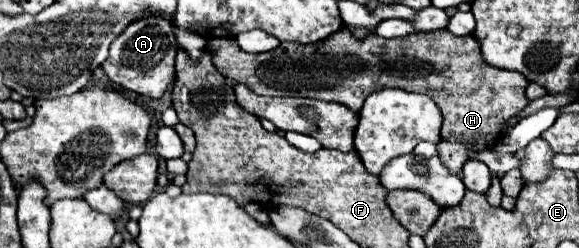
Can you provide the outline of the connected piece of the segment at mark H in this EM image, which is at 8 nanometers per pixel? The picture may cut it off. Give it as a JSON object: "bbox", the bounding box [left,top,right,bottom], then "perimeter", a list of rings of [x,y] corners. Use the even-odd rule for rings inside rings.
{"bbox":[207,30,529,146],"perimeter":[[[349,30],[333,34],[337,40],[327,38],[327,52],[323,52],[319,44],[299,44],[295,56],[289,56],[285,44],[279,44],[271,52],[245,54],[235,44],[235,38],[211,38],[207,48],[213,54],[215,68],[227,80],[247,84],[259,96],[317,98],[339,102],[353,112],[359,112],[365,98],[383,88],[427,94],[441,108],[441,138],[447,142],[453,142],[455,136],[465,144],[493,146],[503,134],[503,124],[529,104],[525,98],[525,88],[529,84],[527,78],[517,72],[483,64],[483,56],[473,36],[455,36],[447,30],[435,30],[391,40],[375,34],[355,40],[347,36],[351,34]]]}

